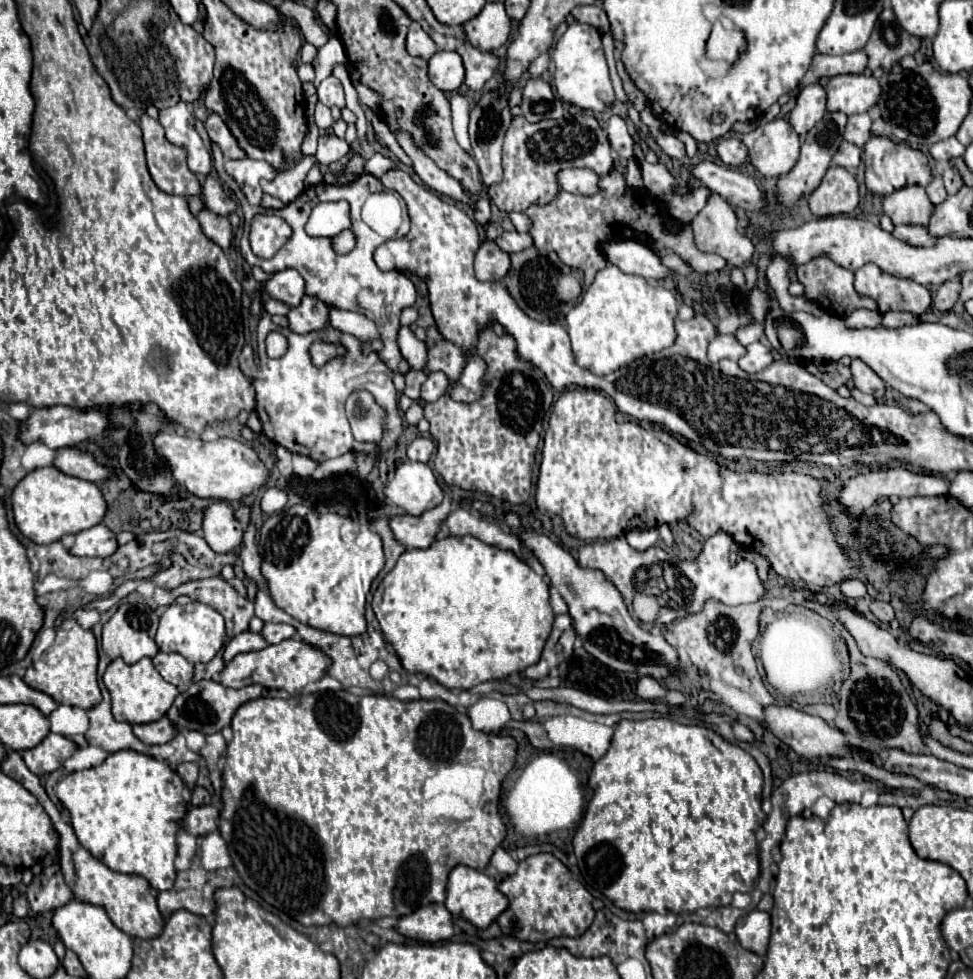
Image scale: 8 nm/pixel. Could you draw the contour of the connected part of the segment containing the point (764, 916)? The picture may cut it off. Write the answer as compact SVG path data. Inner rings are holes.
M760 910L748 912L736 922L736 936L746 950L764 956L770 938L770 914Z

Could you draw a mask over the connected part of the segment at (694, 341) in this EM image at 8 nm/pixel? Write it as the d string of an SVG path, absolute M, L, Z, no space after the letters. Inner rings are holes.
M696 314L692 320L686 322L678 320L676 342L674 346L670 346L670 354L674 354L674 358L690 358L690 362L702 362L702 366L710 366L706 348L714 338L716 328L704 314Z

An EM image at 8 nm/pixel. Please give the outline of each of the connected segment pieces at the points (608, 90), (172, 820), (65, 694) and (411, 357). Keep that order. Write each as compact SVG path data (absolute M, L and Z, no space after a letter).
M574 22L568 26L568 30L558 38L554 48L554 82L558 96L578 108L602 112L614 104L614 90L608 74L608 64L604 58L600 32L590 24Z
M134 750L114 752L100 766L72 772L56 784L56 796L70 812L70 822L78 842L90 850L94 858L106 862L110 870L144 876L156 892L170 890L176 880L176 830L186 814L182 792L184 784L180 776L172 772L166 762Z
M66 618L56 632L54 644L44 652L42 660L34 662L26 670L24 682L34 690L52 696L58 704L70 704L88 710L100 702L96 666L98 666L98 650L94 634L90 630L82 630L74 618Z
M410 326L400 328L398 346L400 346L400 352L408 360L412 370L422 370L426 366L426 344L414 336Z

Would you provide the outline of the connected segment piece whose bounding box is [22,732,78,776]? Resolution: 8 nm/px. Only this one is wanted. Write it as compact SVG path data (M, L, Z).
M50 732L36 748L26 750L22 754L22 758L32 774L46 776L46 774L62 768L64 760L70 758L76 750L78 750L78 746L70 738Z

